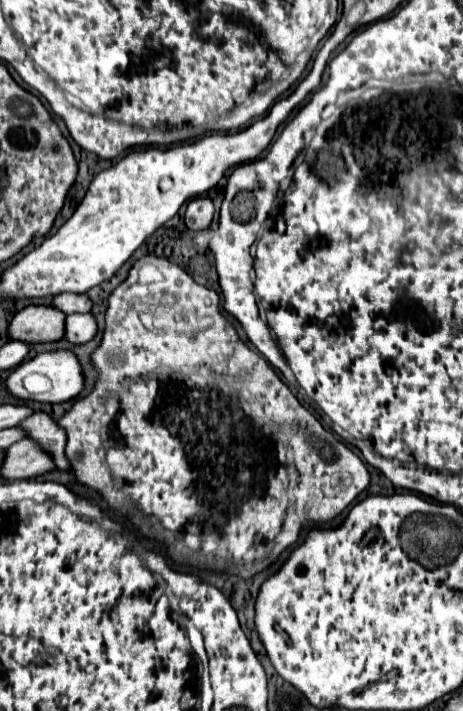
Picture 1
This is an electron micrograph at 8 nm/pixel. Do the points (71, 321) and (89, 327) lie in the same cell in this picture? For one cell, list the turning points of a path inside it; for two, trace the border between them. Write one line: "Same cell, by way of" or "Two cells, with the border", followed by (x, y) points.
Same cell, by way of (80, 328)

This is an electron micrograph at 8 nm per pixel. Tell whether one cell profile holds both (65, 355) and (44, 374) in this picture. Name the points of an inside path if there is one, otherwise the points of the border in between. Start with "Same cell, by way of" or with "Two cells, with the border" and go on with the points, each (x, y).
Same cell, by way of (51, 363)

